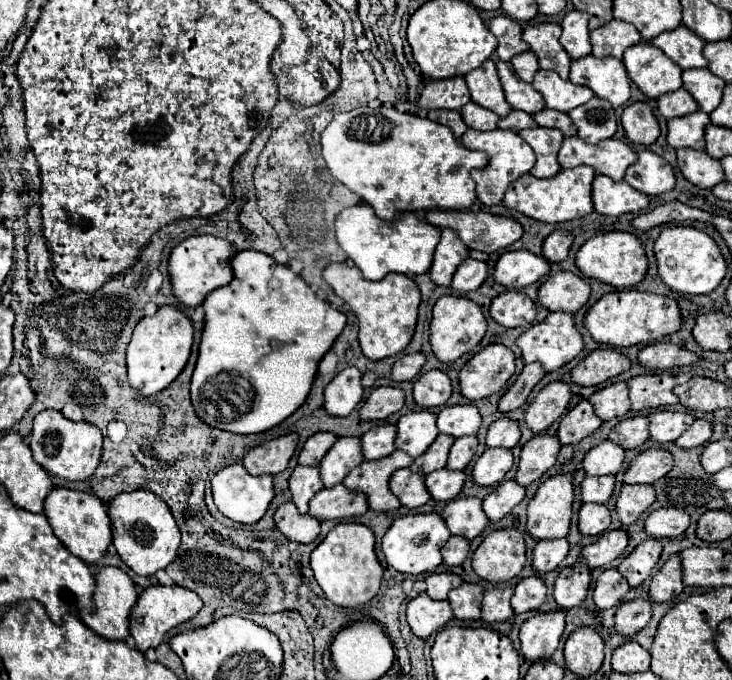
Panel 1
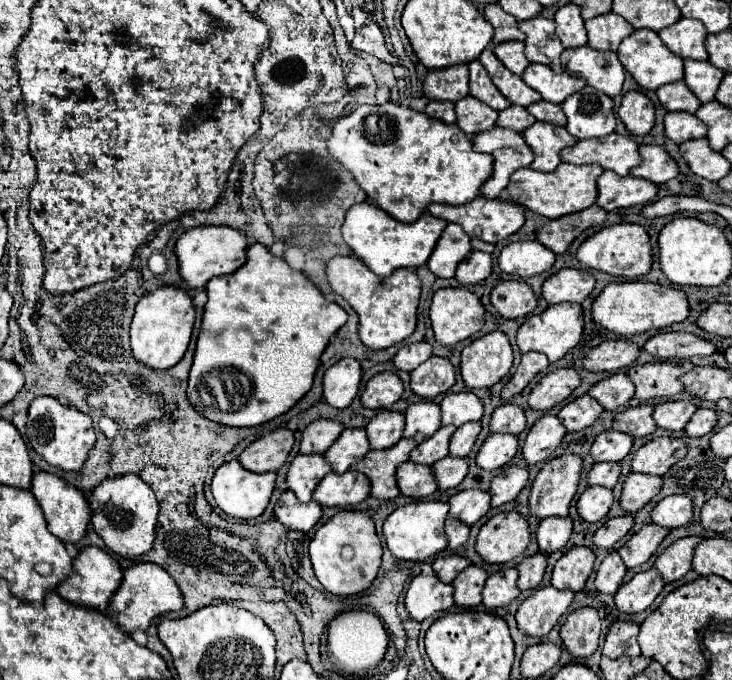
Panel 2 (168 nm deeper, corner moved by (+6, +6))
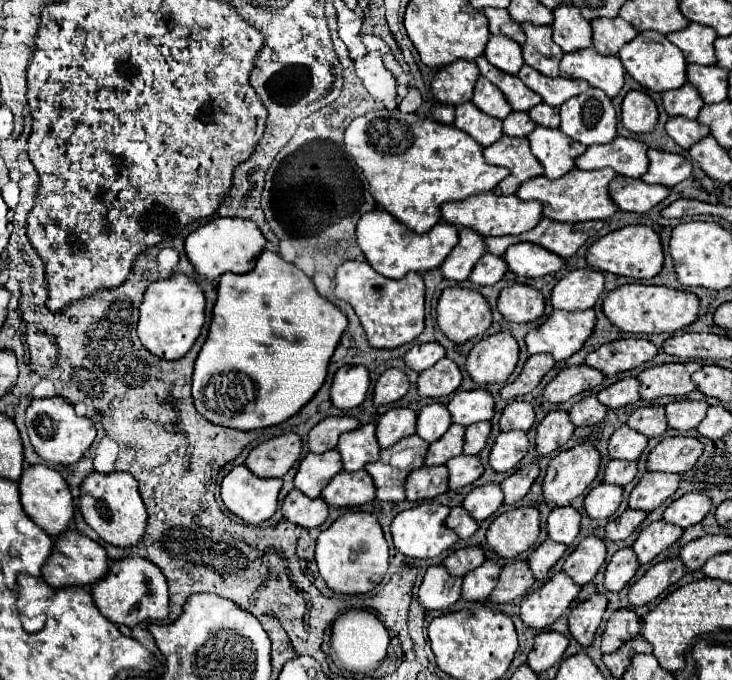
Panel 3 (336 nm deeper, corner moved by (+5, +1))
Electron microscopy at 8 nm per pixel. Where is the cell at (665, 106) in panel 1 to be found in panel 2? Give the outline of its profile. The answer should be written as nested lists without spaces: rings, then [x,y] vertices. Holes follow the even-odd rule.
[[[678,80],[678,82],[672,82],[672,84],[664,84],[662,88],[656,90],[662,106],[668,110],[668,112],[690,112],[694,114],[698,108],[700,108],[700,100],[694,96],[694,92],[686,86],[684,80]]]

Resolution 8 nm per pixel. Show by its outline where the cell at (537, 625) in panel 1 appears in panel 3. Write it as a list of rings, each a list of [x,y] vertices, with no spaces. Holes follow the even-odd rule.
[[[557,573],[541,589],[529,593],[521,601],[521,621],[537,631],[549,629],[571,605],[579,593],[579,585],[565,573]]]

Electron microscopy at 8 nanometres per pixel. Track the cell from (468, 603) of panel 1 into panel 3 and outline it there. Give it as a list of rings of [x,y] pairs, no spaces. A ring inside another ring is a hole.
[[[485,561],[477,569],[469,571],[463,577],[461,597],[465,601],[485,601],[489,597],[489,593],[493,591],[493,587],[497,585],[499,573],[501,573],[501,567],[491,561]]]

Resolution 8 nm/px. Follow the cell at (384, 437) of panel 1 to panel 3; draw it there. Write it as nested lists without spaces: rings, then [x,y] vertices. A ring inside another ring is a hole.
[[[393,407],[389,409],[379,421],[377,421],[377,441],[381,449],[393,447],[397,441],[409,437],[415,433],[415,421],[417,421],[417,413],[413,409],[399,409]]]

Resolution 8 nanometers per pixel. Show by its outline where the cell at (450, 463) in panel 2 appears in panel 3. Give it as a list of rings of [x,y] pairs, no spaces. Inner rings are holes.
[[[467,455],[453,457],[447,463],[447,469],[449,469],[449,487],[453,491],[473,483],[483,473],[483,465],[481,465],[479,457],[467,457]]]

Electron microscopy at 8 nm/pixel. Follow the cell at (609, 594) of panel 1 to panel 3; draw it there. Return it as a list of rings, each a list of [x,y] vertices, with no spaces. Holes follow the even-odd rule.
[[[631,547],[619,549],[607,565],[605,587],[609,591],[621,591],[631,581],[631,577],[637,573],[637,569],[639,569],[639,563],[637,563],[633,549]]]

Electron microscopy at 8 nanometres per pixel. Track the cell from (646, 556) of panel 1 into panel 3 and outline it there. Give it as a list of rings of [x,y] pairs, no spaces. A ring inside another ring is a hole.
[[[655,521],[651,525],[647,525],[637,541],[631,545],[639,565],[651,563],[659,553],[663,553],[669,545],[673,545],[679,537],[683,535],[683,529],[679,529],[677,525],[669,525],[665,521]]]

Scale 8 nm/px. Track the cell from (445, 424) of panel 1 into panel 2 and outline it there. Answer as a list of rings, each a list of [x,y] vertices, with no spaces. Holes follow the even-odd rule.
[[[448,392],[440,402],[442,424],[462,426],[482,418],[482,400],[474,392]]]

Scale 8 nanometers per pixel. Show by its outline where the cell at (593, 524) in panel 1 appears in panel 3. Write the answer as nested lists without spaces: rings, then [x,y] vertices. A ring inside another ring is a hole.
[[[599,483],[589,491],[583,507],[591,519],[607,519],[617,511],[621,503],[621,495],[623,495],[621,487]]]

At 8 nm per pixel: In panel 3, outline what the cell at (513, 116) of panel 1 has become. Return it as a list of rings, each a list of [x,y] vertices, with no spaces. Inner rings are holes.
[[[509,113],[509,117],[503,119],[503,133],[511,137],[527,137],[535,129],[535,121],[529,117],[529,113]]]

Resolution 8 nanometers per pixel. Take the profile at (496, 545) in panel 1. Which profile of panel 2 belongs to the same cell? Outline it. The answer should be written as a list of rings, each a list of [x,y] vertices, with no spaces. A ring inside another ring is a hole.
[[[516,512],[494,514],[478,532],[476,550],[488,564],[504,564],[522,556],[530,542],[528,520]]]

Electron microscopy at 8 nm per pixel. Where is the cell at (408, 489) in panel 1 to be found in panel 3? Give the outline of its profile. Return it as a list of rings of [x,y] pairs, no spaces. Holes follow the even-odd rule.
[[[419,467],[409,473],[405,481],[405,493],[407,501],[419,501],[419,499],[433,499],[441,493],[445,493],[447,487],[447,467]]]

